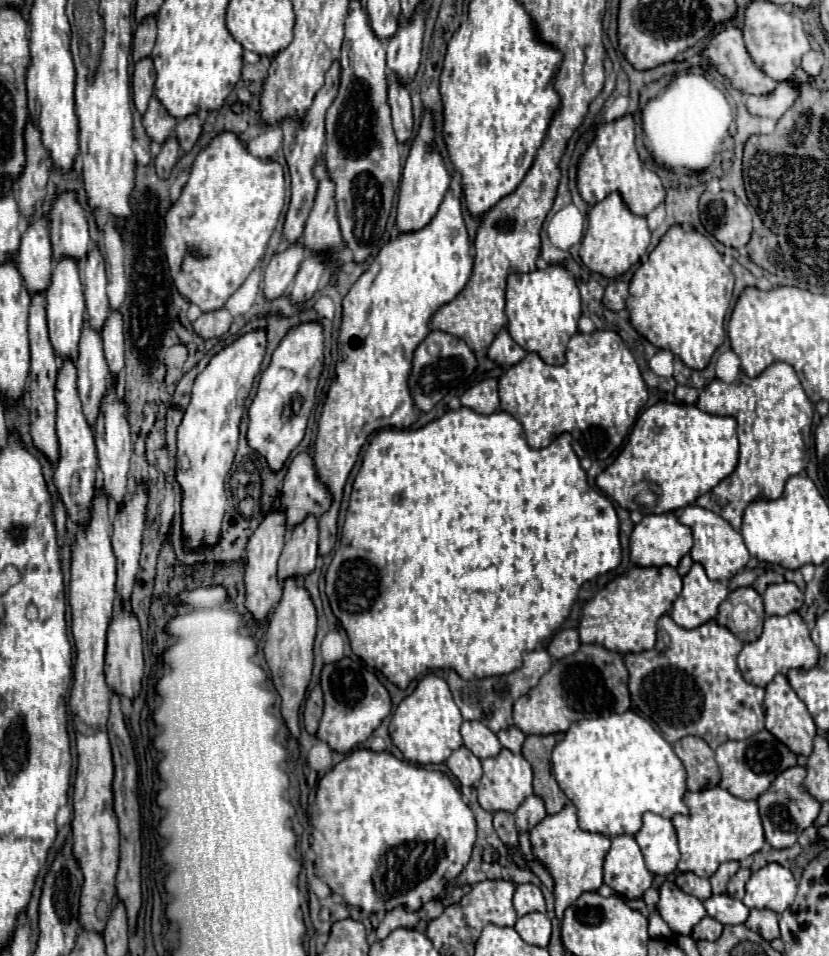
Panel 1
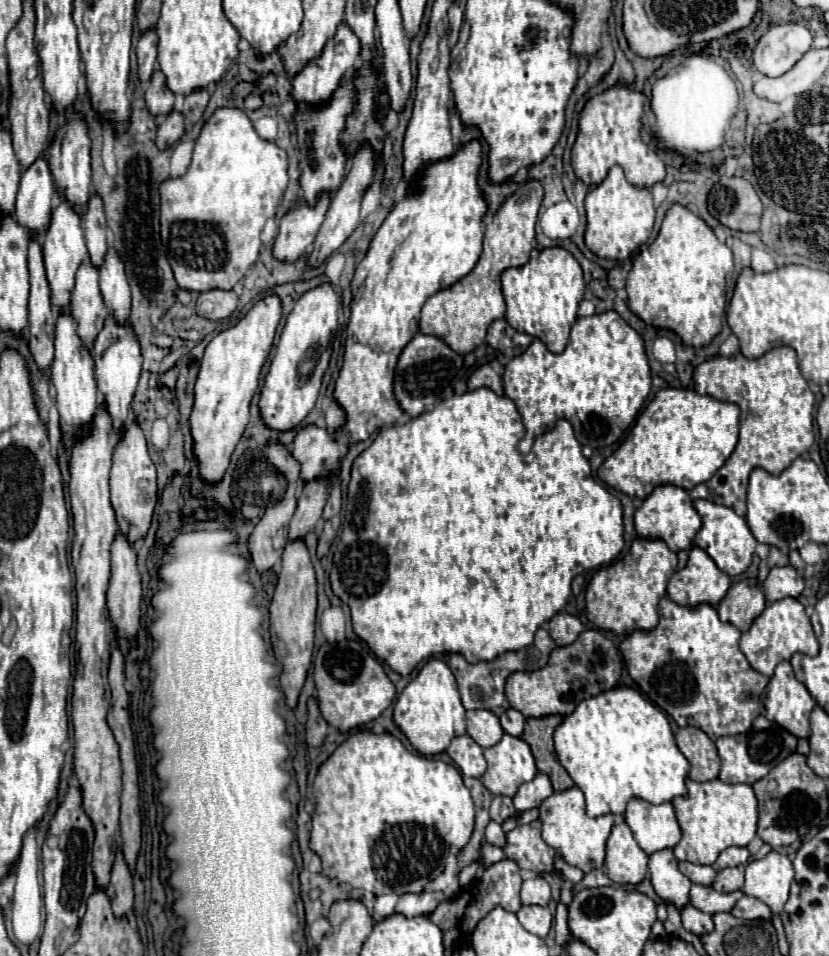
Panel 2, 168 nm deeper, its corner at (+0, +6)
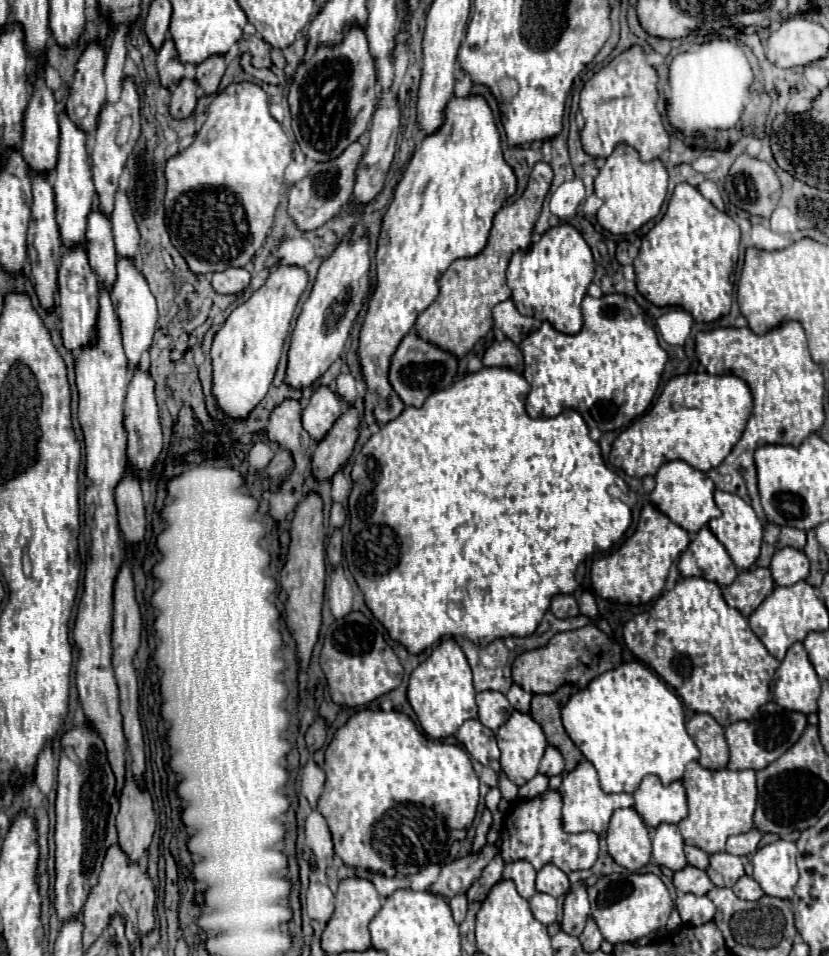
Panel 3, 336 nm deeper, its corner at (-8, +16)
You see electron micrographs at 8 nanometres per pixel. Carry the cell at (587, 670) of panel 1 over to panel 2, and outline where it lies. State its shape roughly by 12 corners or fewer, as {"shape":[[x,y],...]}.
{"shape":[[598,630],[510,674],[526,718],[568,716],[618,686],[620,652]]}

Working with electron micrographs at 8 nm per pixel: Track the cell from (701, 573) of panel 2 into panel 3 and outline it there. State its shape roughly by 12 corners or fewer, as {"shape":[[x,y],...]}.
{"shape":[[708,526],[680,556],[682,578],[728,586],[738,570]]}

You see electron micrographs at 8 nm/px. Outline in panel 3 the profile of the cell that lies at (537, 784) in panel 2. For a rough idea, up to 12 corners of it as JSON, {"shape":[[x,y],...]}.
{"shape":[[548,746],[538,772],[552,778],[564,772],[564,760]]}

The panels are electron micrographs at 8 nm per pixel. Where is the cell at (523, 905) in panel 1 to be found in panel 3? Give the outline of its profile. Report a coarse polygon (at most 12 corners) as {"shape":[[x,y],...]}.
{"shape":[[554,864],[536,874],[536,890],[558,898],[570,880]]}

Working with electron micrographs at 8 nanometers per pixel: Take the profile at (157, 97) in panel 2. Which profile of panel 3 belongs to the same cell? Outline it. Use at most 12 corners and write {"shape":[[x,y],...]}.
{"shape":[[172,38],[156,58],[160,84],[170,88],[184,78]]}

